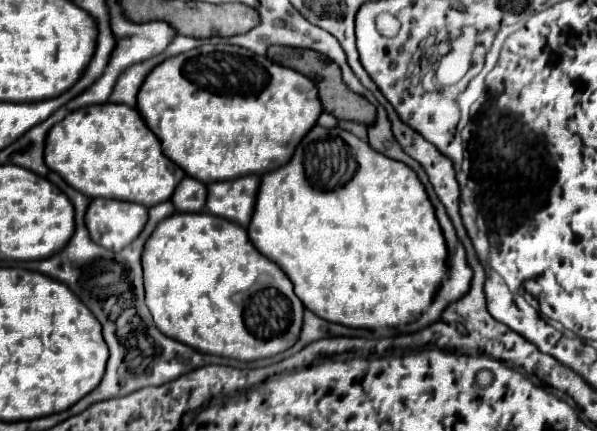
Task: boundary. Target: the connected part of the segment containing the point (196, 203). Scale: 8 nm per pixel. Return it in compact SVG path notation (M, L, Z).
M184 177L174 189L170 201L174 203L176 211L200 213L204 211L204 197L206 197L206 185L192 177Z

